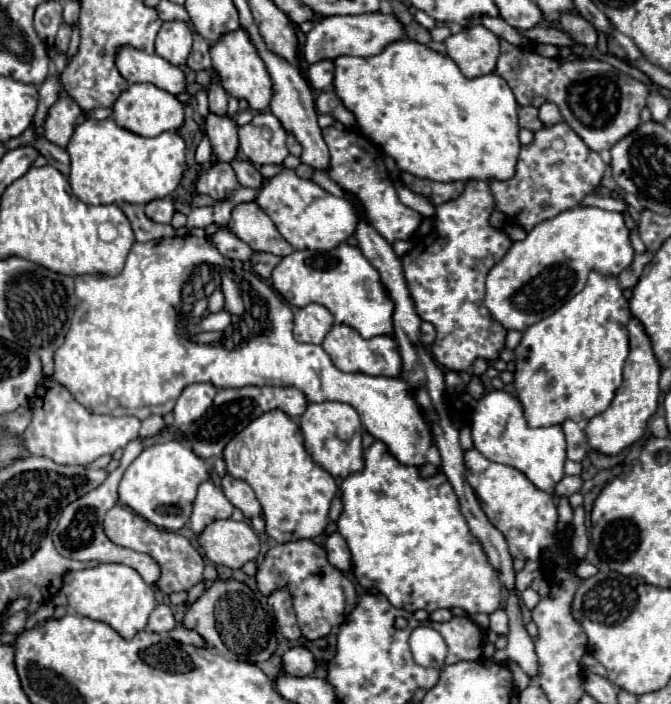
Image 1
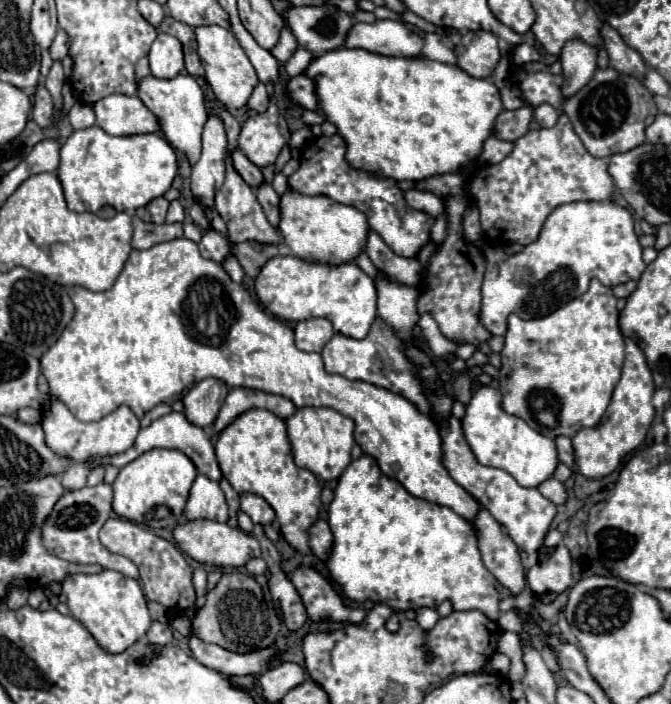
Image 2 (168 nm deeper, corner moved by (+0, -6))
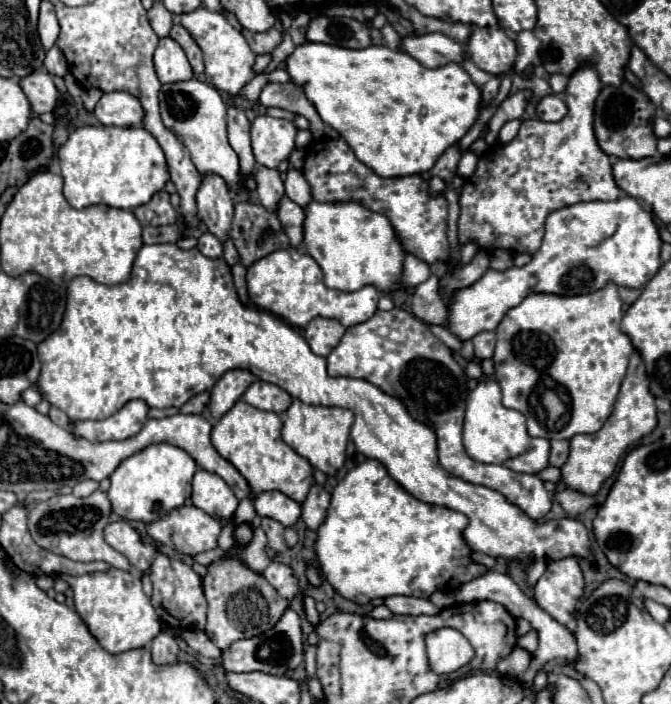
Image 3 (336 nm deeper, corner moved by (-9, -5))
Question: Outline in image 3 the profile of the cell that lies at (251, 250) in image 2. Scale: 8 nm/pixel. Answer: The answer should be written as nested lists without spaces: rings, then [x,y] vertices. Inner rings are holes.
[[[239,201],[235,205],[231,239],[239,261],[245,267],[251,267],[257,259],[263,259],[273,251],[289,247],[289,237],[285,235],[277,215],[267,211],[263,205],[249,201]]]

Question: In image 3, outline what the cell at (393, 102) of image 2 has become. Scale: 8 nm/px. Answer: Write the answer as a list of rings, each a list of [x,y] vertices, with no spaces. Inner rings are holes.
[[[307,41],[295,47],[293,55],[287,59],[287,73],[295,83],[303,85],[307,99],[317,107],[321,119],[341,133],[349,147],[353,147],[357,159],[373,167],[381,177],[421,175],[429,171],[435,161],[449,147],[459,143],[477,123],[483,105],[481,87],[473,83],[461,65],[447,63],[437,69],[427,69],[411,55],[385,45],[345,49]]]

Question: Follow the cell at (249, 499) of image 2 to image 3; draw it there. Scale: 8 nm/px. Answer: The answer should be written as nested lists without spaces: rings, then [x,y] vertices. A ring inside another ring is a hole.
[[[279,491],[259,493],[253,501],[253,507],[259,517],[271,517],[279,521],[283,527],[295,525],[295,521],[301,515],[301,505]]]

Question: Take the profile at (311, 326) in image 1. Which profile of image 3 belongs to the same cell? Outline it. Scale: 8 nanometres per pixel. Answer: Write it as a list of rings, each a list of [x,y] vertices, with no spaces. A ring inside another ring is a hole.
[[[315,317],[307,327],[305,327],[305,339],[315,355],[327,357],[333,347],[341,341],[345,327],[337,319],[325,319],[325,317]]]

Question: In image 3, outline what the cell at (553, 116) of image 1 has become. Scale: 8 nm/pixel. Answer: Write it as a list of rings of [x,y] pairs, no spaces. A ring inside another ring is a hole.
[[[547,95],[537,103],[537,117],[541,121],[561,121],[567,115],[567,105],[557,95]]]

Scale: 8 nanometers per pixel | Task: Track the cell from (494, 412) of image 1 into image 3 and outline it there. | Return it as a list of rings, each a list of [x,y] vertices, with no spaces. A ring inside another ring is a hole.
[[[493,379],[479,381],[479,385],[471,391],[467,399],[463,445],[471,459],[479,463],[505,464],[516,473],[537,475],[549,465],[551,443],[541,437],[531,437],[527,433],[525,415],[501,405],[501,389],[499,389],[499,383]]]

